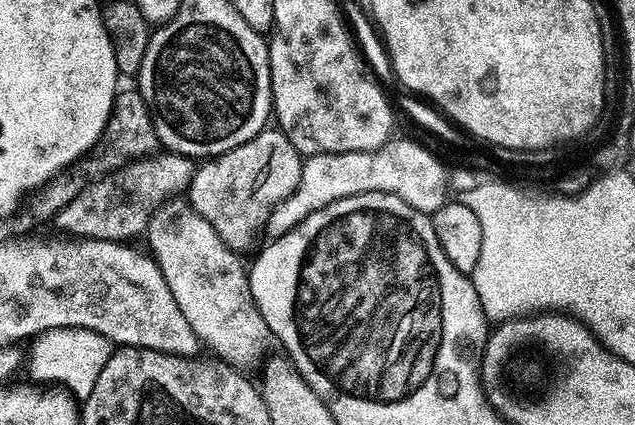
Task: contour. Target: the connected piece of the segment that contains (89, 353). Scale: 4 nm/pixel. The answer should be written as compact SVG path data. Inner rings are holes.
M54 328L42 332L30 341L31 353L25 356L25 372L32 381L54 382L62 386L80 401L87 400L93 391L93 382L105 370L105 362L109 362L113 351L111 341L89 328ZM47 380L47 381L39 381Z

